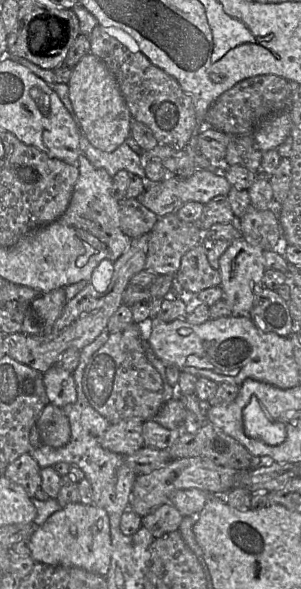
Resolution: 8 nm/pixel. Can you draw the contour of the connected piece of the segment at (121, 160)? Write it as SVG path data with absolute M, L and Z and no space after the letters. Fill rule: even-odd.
M81 134L80 149L96 168L104 169L113 177L118 171L126 170L147 181L145 173L145 160L134 152L127 143L123 143L111 152L99 150L92 146L87 138Z

